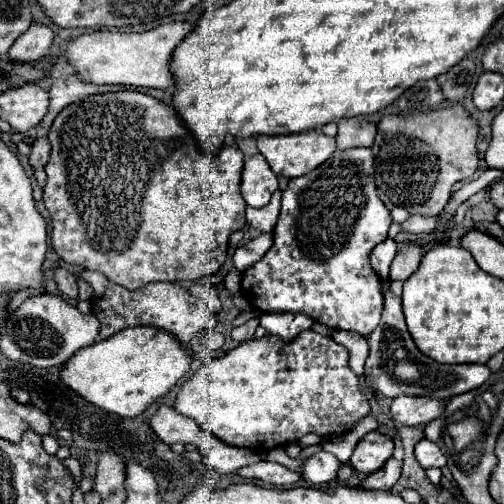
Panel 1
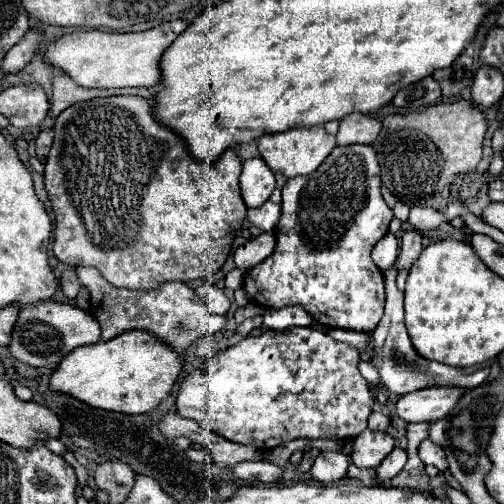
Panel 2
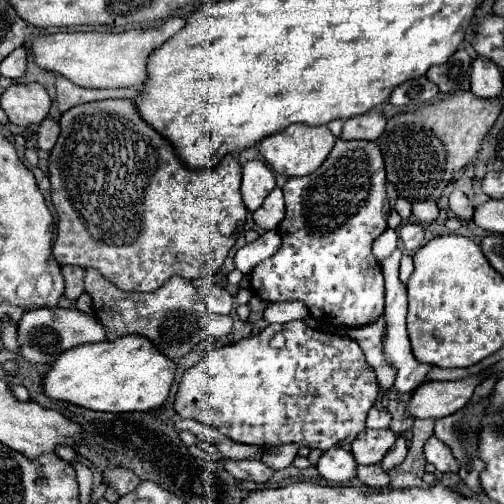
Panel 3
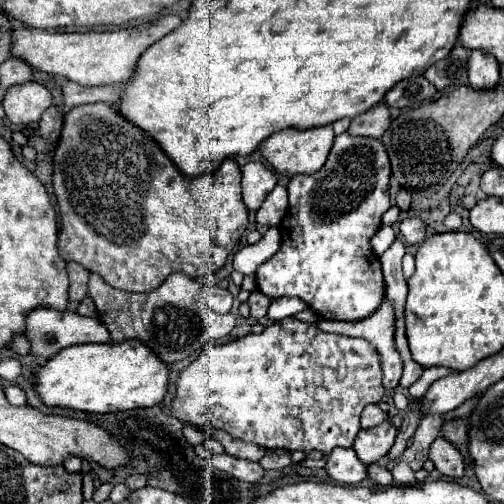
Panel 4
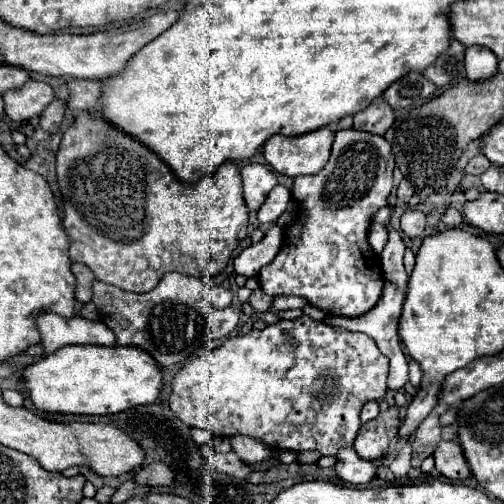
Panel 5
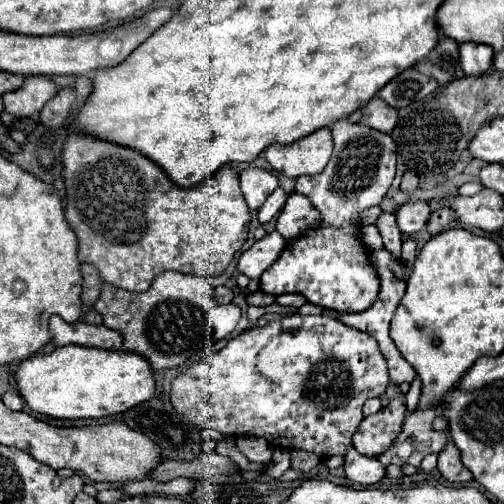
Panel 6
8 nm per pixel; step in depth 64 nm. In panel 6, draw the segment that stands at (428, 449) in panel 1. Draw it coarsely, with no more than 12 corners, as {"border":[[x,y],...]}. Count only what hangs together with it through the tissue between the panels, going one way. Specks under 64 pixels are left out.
{"border":[[448,442],[438,472],[450,482],[472,480],[460,450]]}

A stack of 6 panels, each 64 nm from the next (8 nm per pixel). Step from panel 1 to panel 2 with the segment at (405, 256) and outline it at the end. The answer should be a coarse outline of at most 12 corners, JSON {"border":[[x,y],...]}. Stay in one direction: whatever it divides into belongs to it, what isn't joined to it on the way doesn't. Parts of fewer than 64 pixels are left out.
{"border":[[414,230],[402,238],[396,272],[410,270],[422,252],[422,236]]}

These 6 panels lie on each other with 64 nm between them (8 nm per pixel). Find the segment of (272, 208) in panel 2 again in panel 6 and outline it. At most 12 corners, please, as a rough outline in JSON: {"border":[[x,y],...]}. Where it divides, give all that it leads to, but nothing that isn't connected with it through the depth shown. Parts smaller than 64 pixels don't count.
{"border":[[282,188],[266,198],[258,210],[262,224],[284,208],[286,194]]}

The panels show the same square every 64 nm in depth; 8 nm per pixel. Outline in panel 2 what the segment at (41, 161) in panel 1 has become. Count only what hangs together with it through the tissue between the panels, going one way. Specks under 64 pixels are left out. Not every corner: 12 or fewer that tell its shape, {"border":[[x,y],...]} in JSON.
{"border":[[52,130],[36,138],[36,158],[46,160],[52,146]]}

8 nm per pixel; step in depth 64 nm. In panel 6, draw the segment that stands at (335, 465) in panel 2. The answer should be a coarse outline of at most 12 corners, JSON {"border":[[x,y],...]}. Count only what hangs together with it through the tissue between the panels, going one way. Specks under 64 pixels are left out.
{"border":[[346,450],[342,470],[350,482],[378,484],[384,466],[378,458]]}

